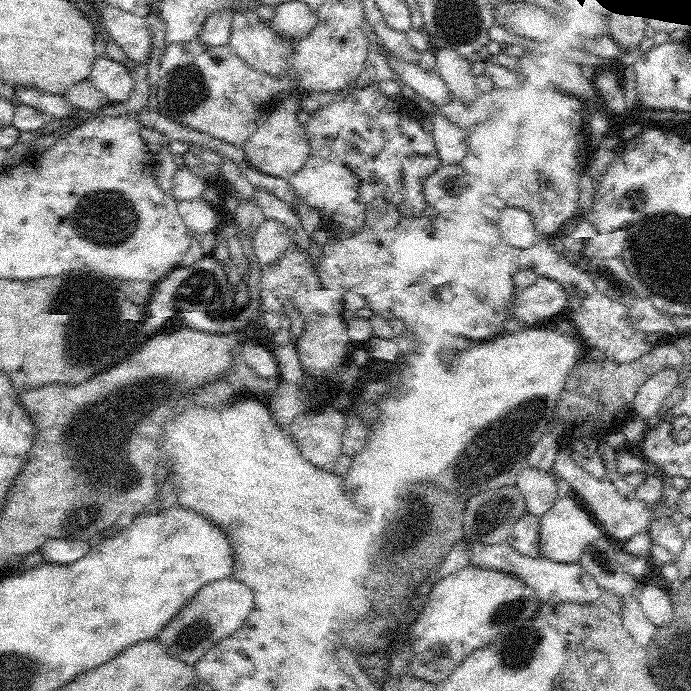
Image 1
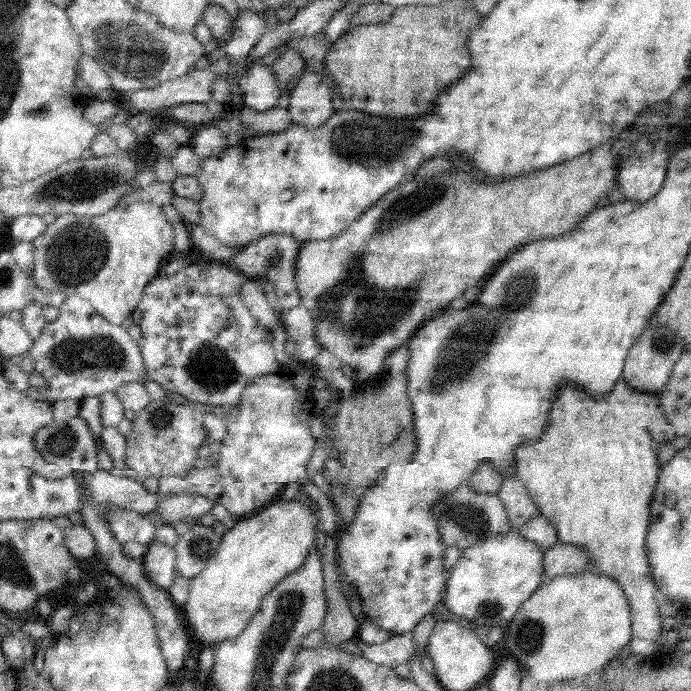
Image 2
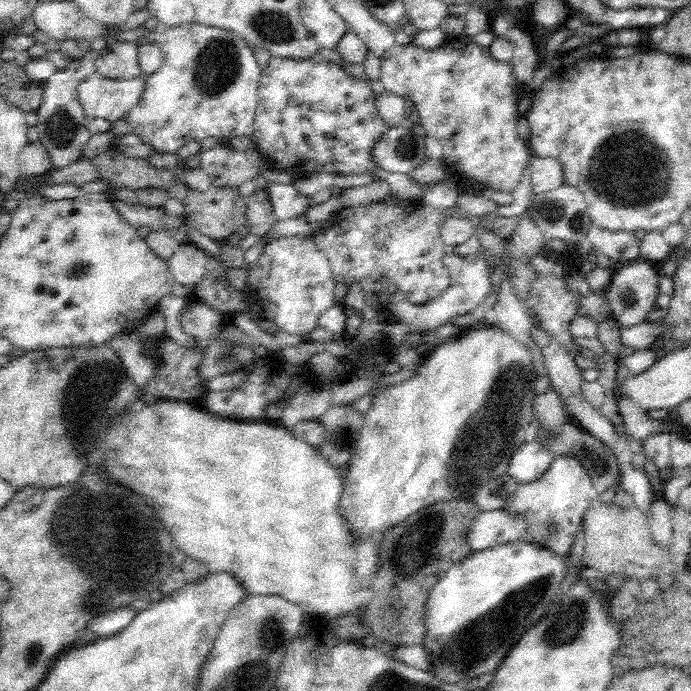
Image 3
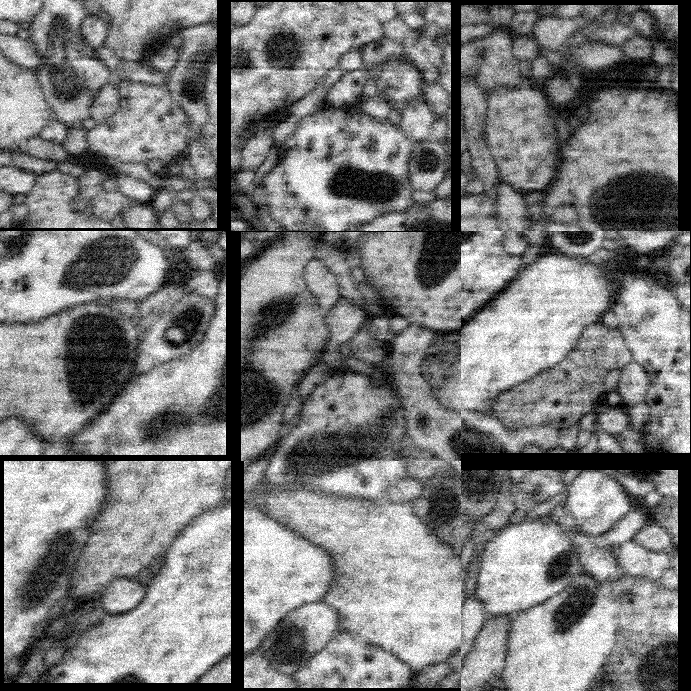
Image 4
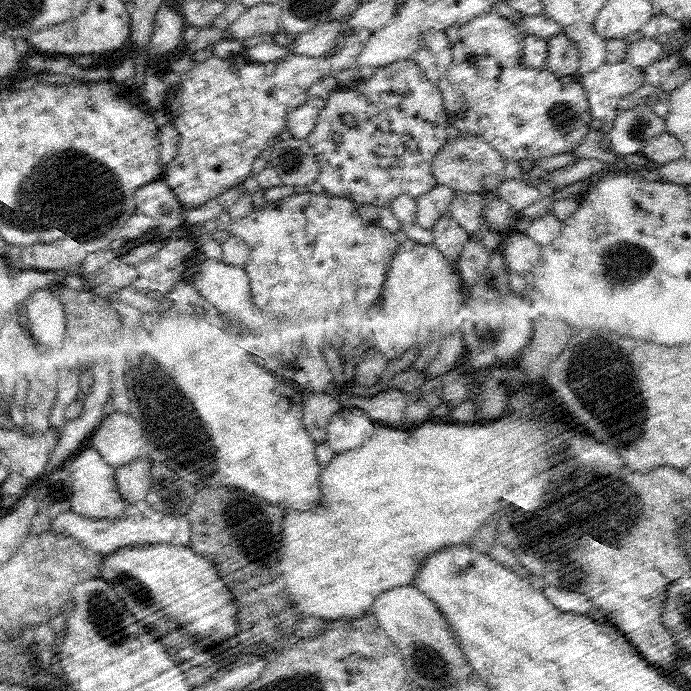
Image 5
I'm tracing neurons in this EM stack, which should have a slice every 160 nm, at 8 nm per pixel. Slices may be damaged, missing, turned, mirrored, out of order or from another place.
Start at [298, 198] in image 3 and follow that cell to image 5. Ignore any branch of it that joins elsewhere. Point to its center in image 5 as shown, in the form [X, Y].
[431, 205]

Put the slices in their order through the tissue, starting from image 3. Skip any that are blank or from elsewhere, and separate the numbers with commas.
3, 5, 1, 4, 2

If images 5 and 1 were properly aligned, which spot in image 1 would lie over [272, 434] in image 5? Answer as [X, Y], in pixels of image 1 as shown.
[387, 455]

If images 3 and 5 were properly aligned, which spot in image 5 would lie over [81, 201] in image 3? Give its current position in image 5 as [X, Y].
[623, 191]

